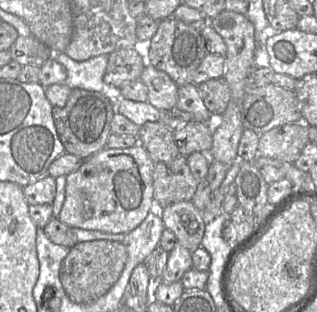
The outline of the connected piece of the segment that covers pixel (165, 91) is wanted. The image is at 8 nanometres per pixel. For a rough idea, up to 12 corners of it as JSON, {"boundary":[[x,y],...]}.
{"boundary":[[147,63],[140,79],[148,102],[176,107],[179,86]]}

